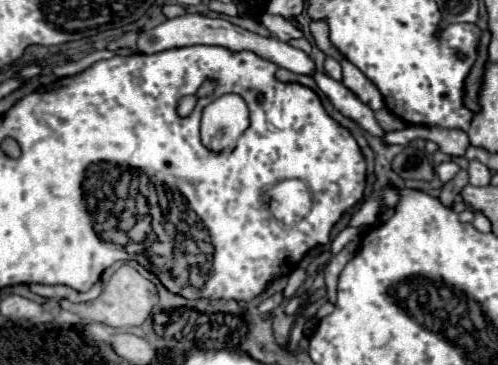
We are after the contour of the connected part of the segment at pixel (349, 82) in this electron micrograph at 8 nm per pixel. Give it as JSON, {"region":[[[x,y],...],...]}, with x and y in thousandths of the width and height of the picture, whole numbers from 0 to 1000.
{"region":[[[685,164],[685,181],[689,181],[689,230],[709,247],[745,301],[765,301],[769,296],[769,268],[765,268],[765,252],[745,230],[745,219],[713,181],[705,175],[701,164]]]}

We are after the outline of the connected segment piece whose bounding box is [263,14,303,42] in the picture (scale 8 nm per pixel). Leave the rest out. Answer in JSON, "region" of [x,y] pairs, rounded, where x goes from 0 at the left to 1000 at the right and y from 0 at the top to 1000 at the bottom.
{"region":[[[528,38],[528,71],[556,99],[568,115],[580,115],[584,104],[604,104],[608,88],[600,77],[592,77],[580,55],[572,55],[568,44],[548,44],[548,38]]]}

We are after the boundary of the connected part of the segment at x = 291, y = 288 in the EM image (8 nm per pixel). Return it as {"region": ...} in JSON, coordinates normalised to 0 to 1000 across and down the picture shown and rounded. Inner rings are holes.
{"region":[[[596,734],[592,745],[584,745],[584,756],[576,762],[576,784],[572,784],[572,816],[584,816],[588,805],[592,805],[592,795],[608,778],[608,767],[612,767],[612,756],[616,756],[616,745],[608,740],[608,734]]]}

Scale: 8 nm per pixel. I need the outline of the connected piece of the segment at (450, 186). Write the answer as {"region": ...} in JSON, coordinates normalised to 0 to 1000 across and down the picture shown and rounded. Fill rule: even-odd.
{"region":[[[920,471],[902,501],[894,504],[882,534],[882,548],[890,564],[906,570],[912,559],[914,537],[922,532],[922,521],[940,504],[940,499],[940,477],[922,477]]]}

